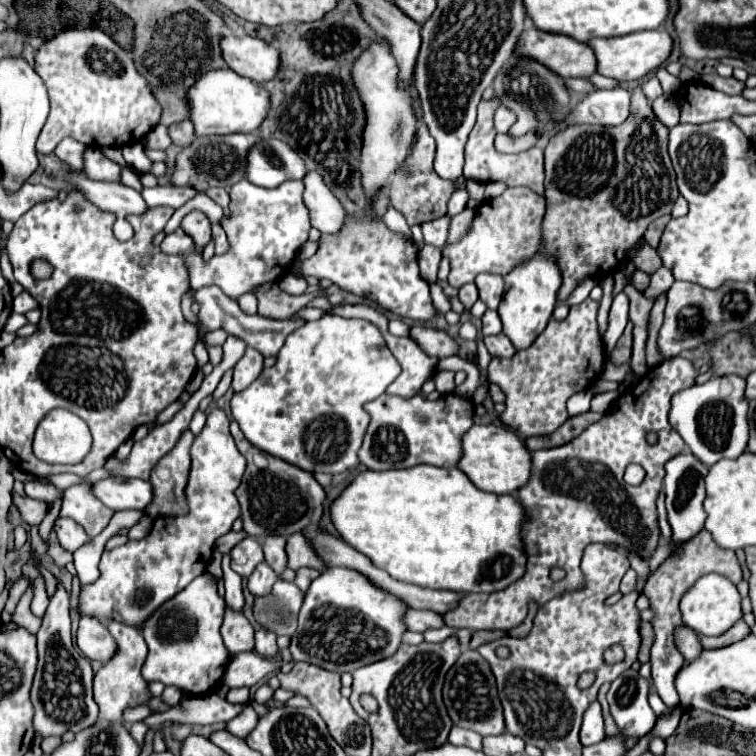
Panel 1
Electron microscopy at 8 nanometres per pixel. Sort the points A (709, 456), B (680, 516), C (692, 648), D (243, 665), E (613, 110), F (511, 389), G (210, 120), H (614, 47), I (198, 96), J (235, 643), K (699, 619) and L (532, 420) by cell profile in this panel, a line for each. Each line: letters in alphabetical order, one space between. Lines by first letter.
A
B
C
D
E
F L
G I
H
J
K

